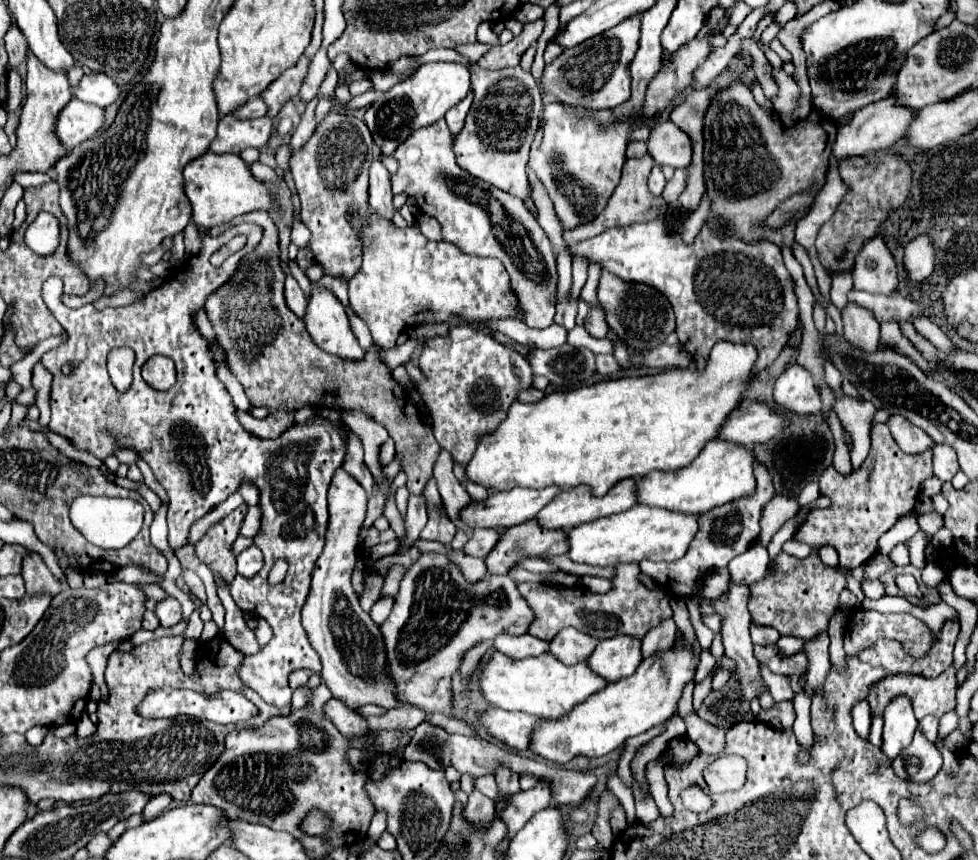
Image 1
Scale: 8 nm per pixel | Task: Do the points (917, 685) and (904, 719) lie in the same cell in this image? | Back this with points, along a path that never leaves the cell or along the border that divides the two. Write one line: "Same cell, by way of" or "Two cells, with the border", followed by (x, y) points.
Two cells, with the border (881, 748), (883, 744), (883, 713), (890, 700), (893, 700), (896, 696), (909, 696), (913, 702), (914, 714), (919, 722)

